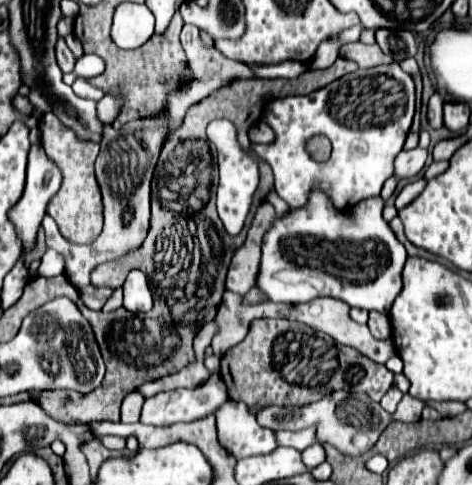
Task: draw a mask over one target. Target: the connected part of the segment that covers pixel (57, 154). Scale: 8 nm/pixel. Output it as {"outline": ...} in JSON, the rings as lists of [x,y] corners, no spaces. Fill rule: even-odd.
{"outline":[[[54,113],[42,115],[40,131],[42,131],[42,147],[48,159],[52,159],[62,173],[62,185],[60,191],[48,203],[48,215],[58,223],[60,233],[70,243],[90,245],[96,241],[98,233],[102,231],[102,201],[94,177],[94,159],[98,155],[98,147],[76,141],[72,129],[62,125],[62,121]]]}

